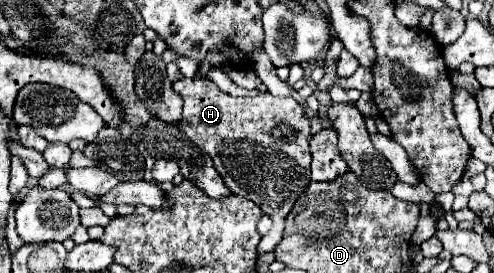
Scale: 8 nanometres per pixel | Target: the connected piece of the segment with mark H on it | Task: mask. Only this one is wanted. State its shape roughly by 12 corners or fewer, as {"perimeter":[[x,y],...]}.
{"perimeter":[[172,86],[180,129],[232,194],[272,218],[274,250],[310,184],[312,132],[292,96]]}

